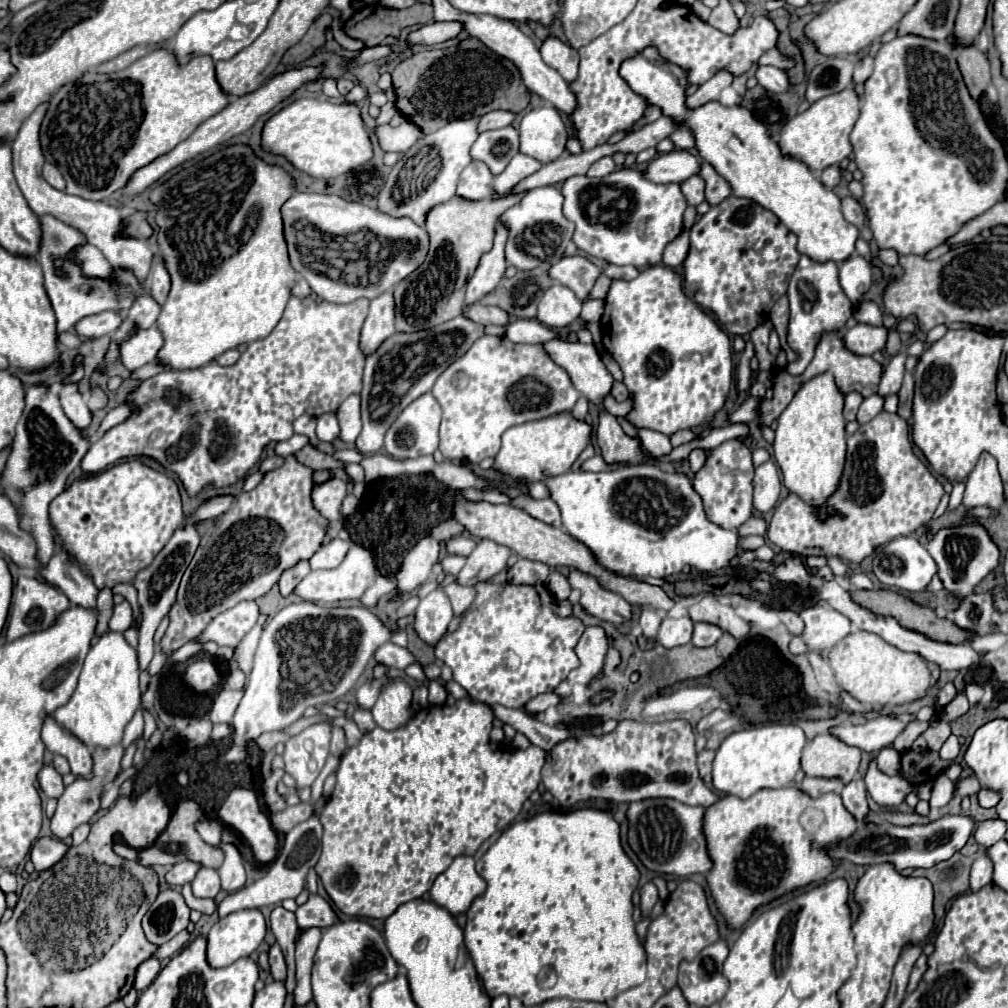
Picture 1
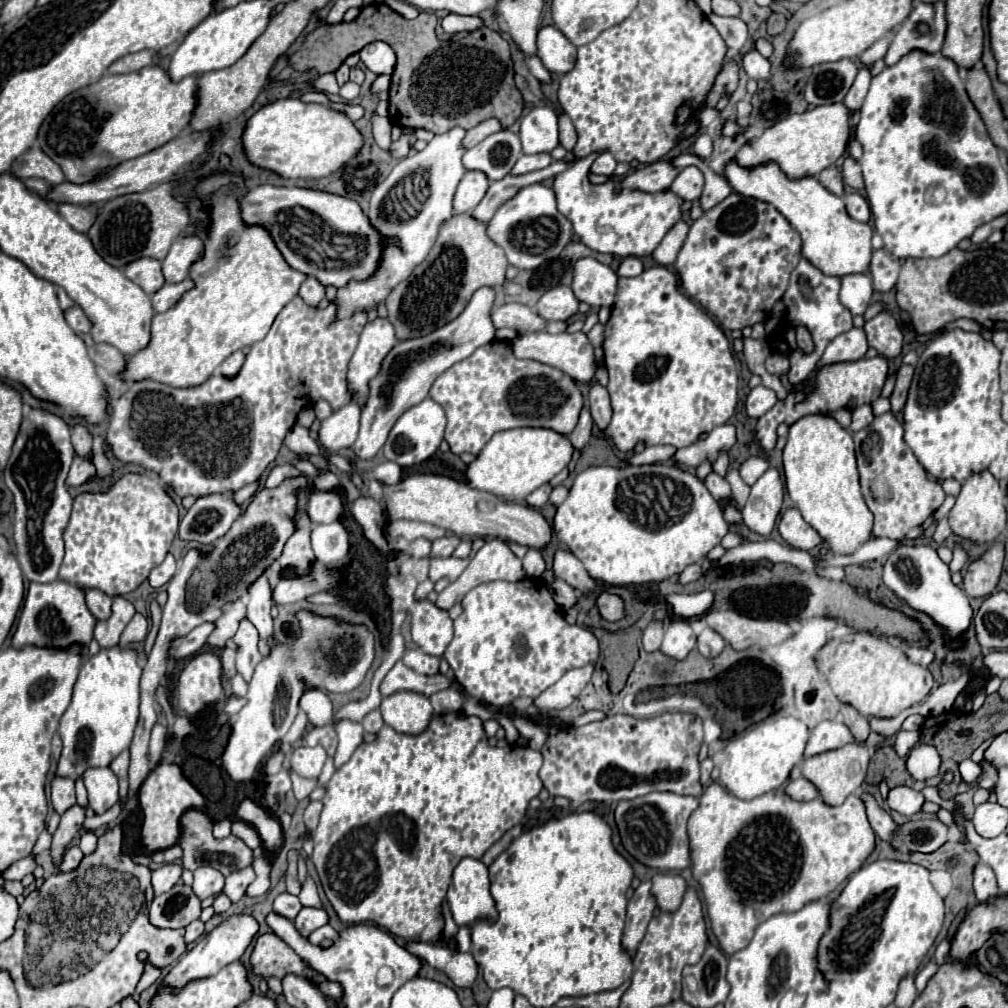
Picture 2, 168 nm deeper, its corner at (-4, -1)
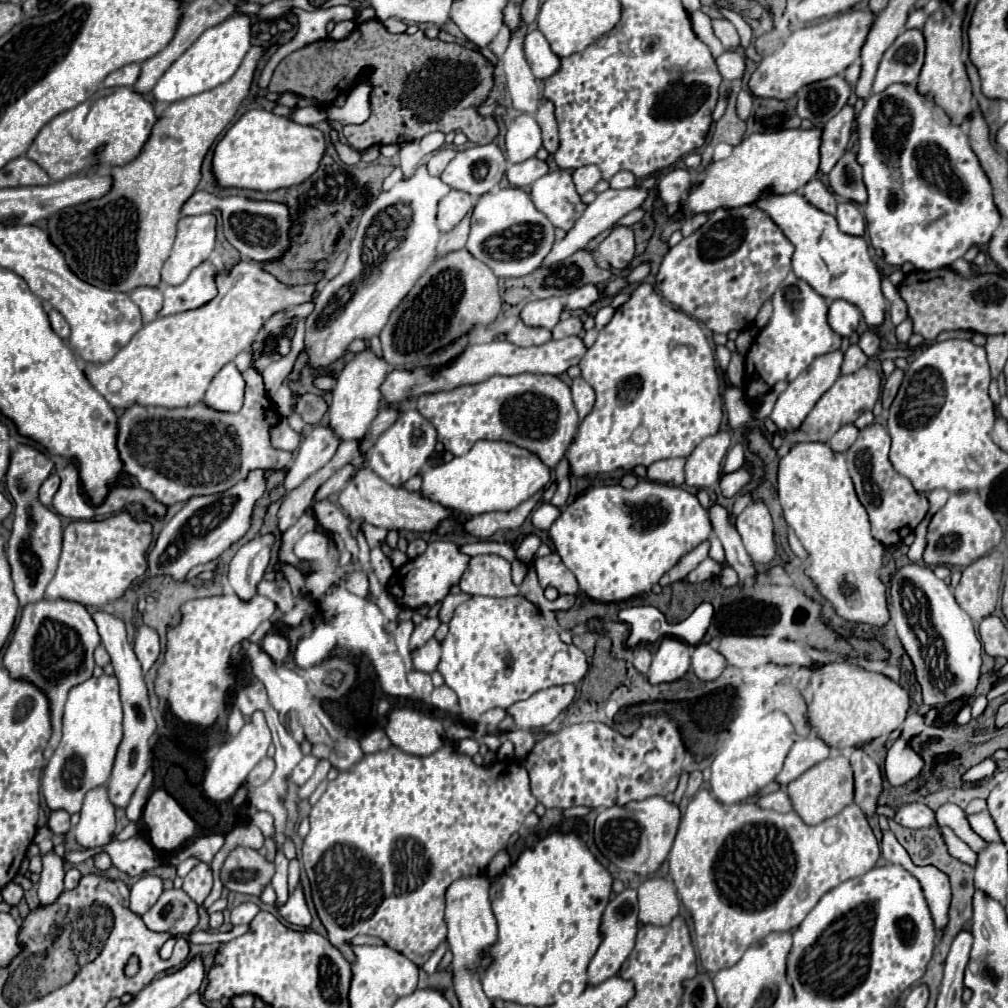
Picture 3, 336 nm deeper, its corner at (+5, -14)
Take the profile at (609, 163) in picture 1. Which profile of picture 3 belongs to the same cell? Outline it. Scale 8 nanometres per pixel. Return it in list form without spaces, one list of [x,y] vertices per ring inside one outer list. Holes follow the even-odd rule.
[[[581,166],[573,172],[573,180],[575,180],[577,192],[583,196],[585,192],[593,190],[595,184],[601,180],[601,170],[597,166]]]

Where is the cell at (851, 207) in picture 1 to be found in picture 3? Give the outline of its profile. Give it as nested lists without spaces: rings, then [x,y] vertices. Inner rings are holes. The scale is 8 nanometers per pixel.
[[[841,202],[837,206],[835,218],[837,218],[841,232],[851,234],[851,236],[863,236],[865,234],[865,218],[863,218],[863,212],[857,204]]]

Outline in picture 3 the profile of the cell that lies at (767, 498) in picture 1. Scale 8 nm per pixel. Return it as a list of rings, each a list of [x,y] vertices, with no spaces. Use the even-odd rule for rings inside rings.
[[[753,500],[737,518],[737,532],[741,534],[747,554],[755,562],[767,564],[775,556],[773,544],[773,522],[763,500]]]

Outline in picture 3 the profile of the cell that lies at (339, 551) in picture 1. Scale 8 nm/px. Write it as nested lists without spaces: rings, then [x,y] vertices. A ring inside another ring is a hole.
[[[309,532],[295,544],[293,552],[299,560],[323,560],[329,554],[329,540],[323,532]]]

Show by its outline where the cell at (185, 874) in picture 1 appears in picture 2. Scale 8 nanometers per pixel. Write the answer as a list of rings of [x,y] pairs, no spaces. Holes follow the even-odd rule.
[[[168,863],[168,865],[162,865],[162,867],[154,869],[152,871],[154,895],[162,895],[168,889],[172,889],[180,881],[180,875],[182,875],[182,867],[176,865],[176,863]]]

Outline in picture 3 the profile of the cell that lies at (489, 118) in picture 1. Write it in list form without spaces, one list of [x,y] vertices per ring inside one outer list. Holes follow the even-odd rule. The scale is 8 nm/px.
[[[445,148],[445,150],[437,152],[437,154],[433,154],[433,156],[429,158],[429,162],[427,162],[429,172],[431,172],[433,176],[439,176],[439,174],[445,170],[445,166],[447,166],[455,156],[457,156],[457,150],[453,150],[453,148]]]

